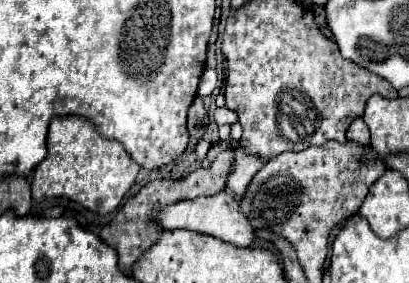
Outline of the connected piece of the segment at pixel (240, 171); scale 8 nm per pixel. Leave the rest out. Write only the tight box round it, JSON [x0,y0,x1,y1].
[227,146,263,198]

